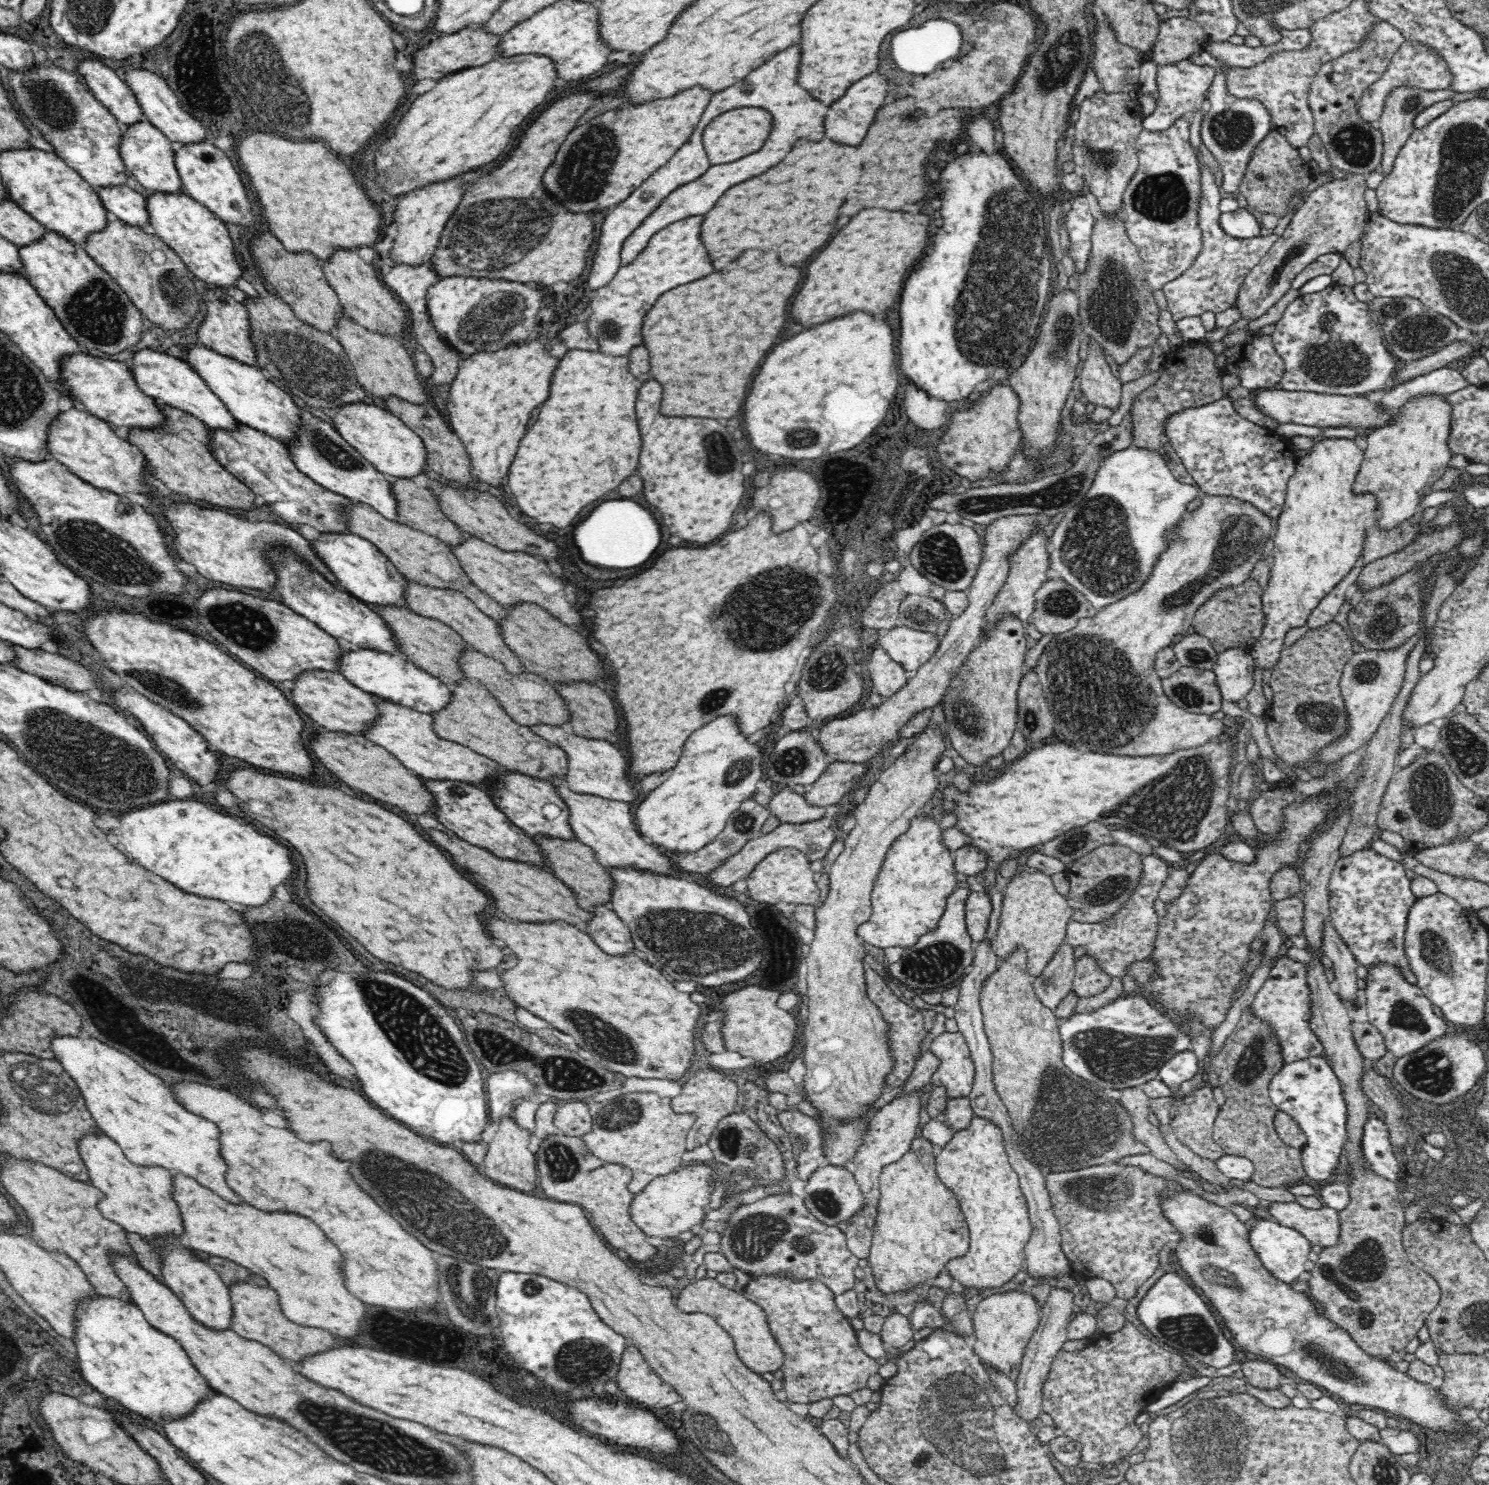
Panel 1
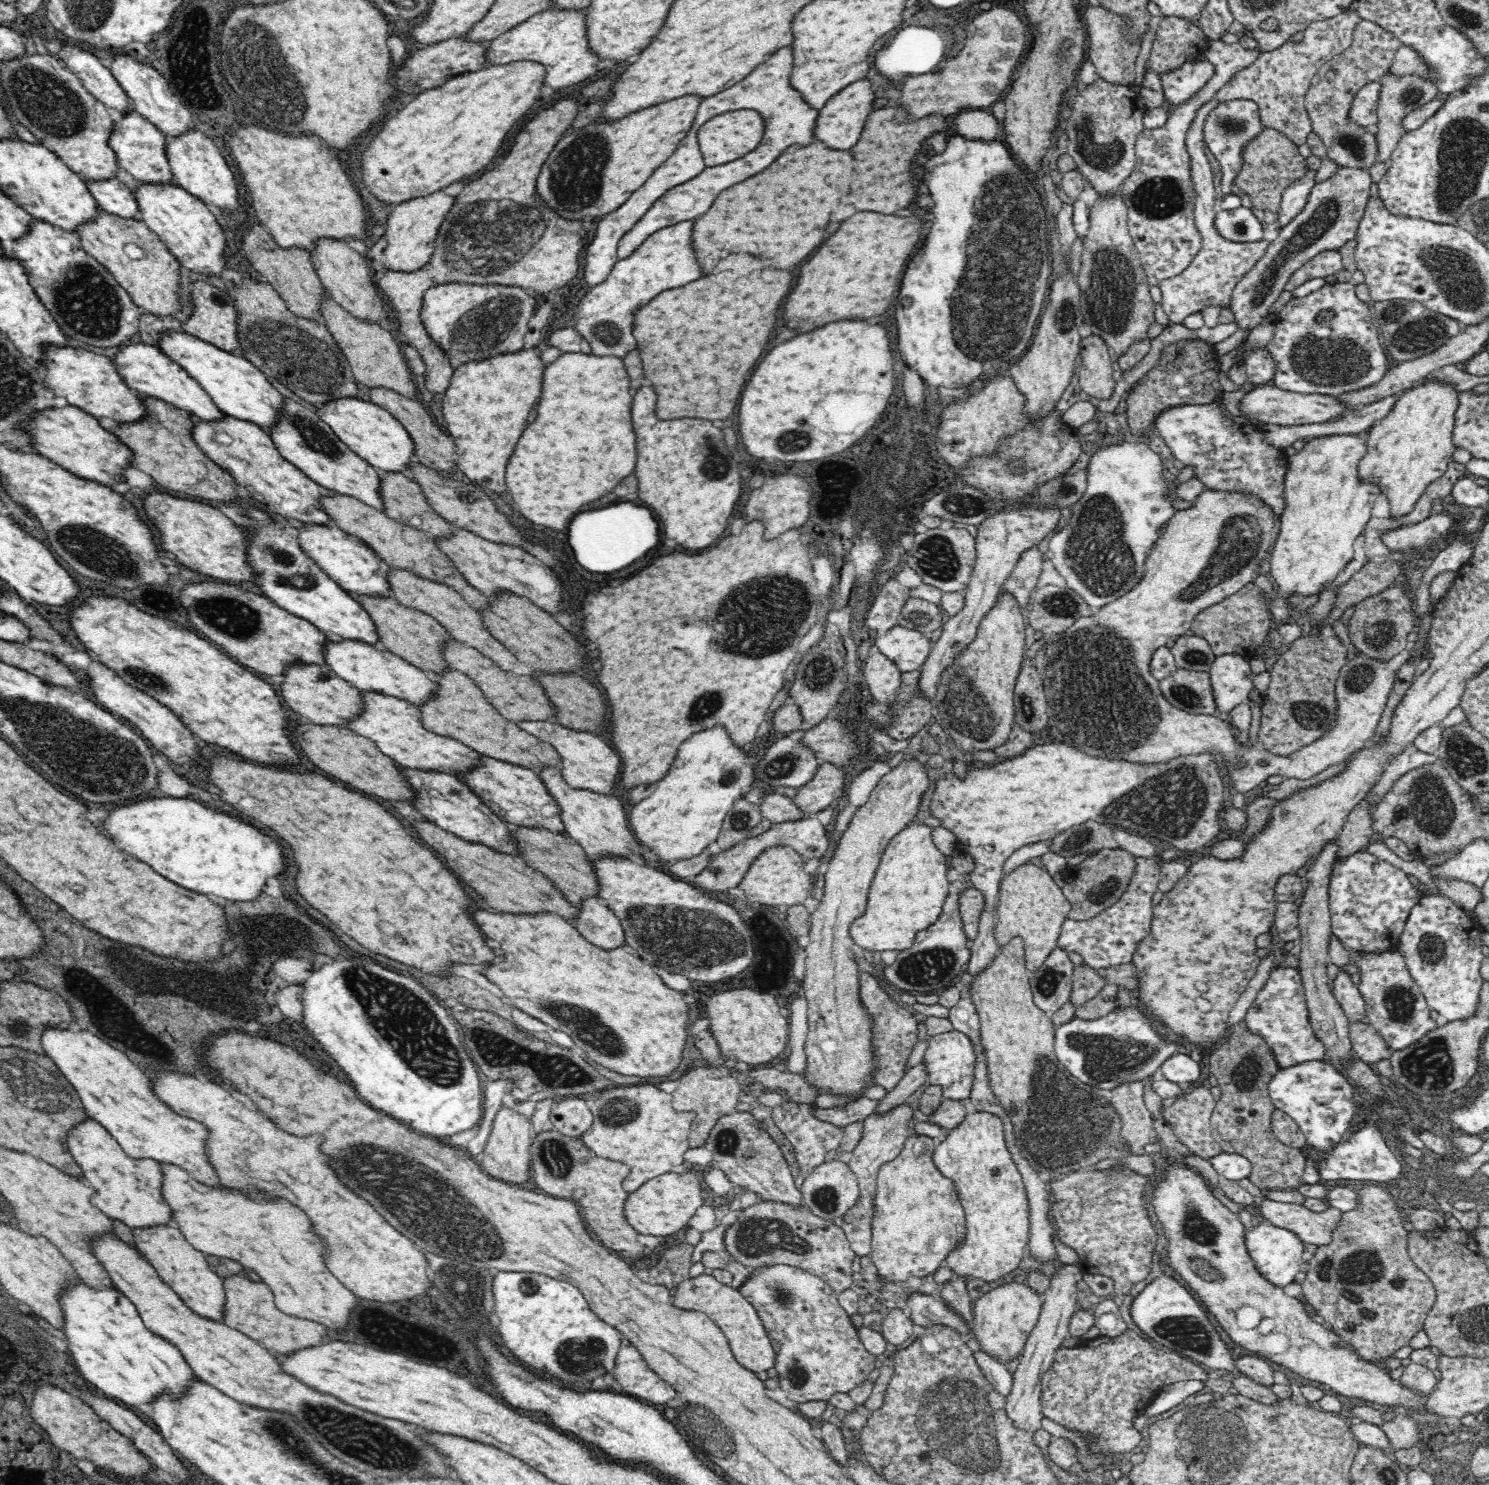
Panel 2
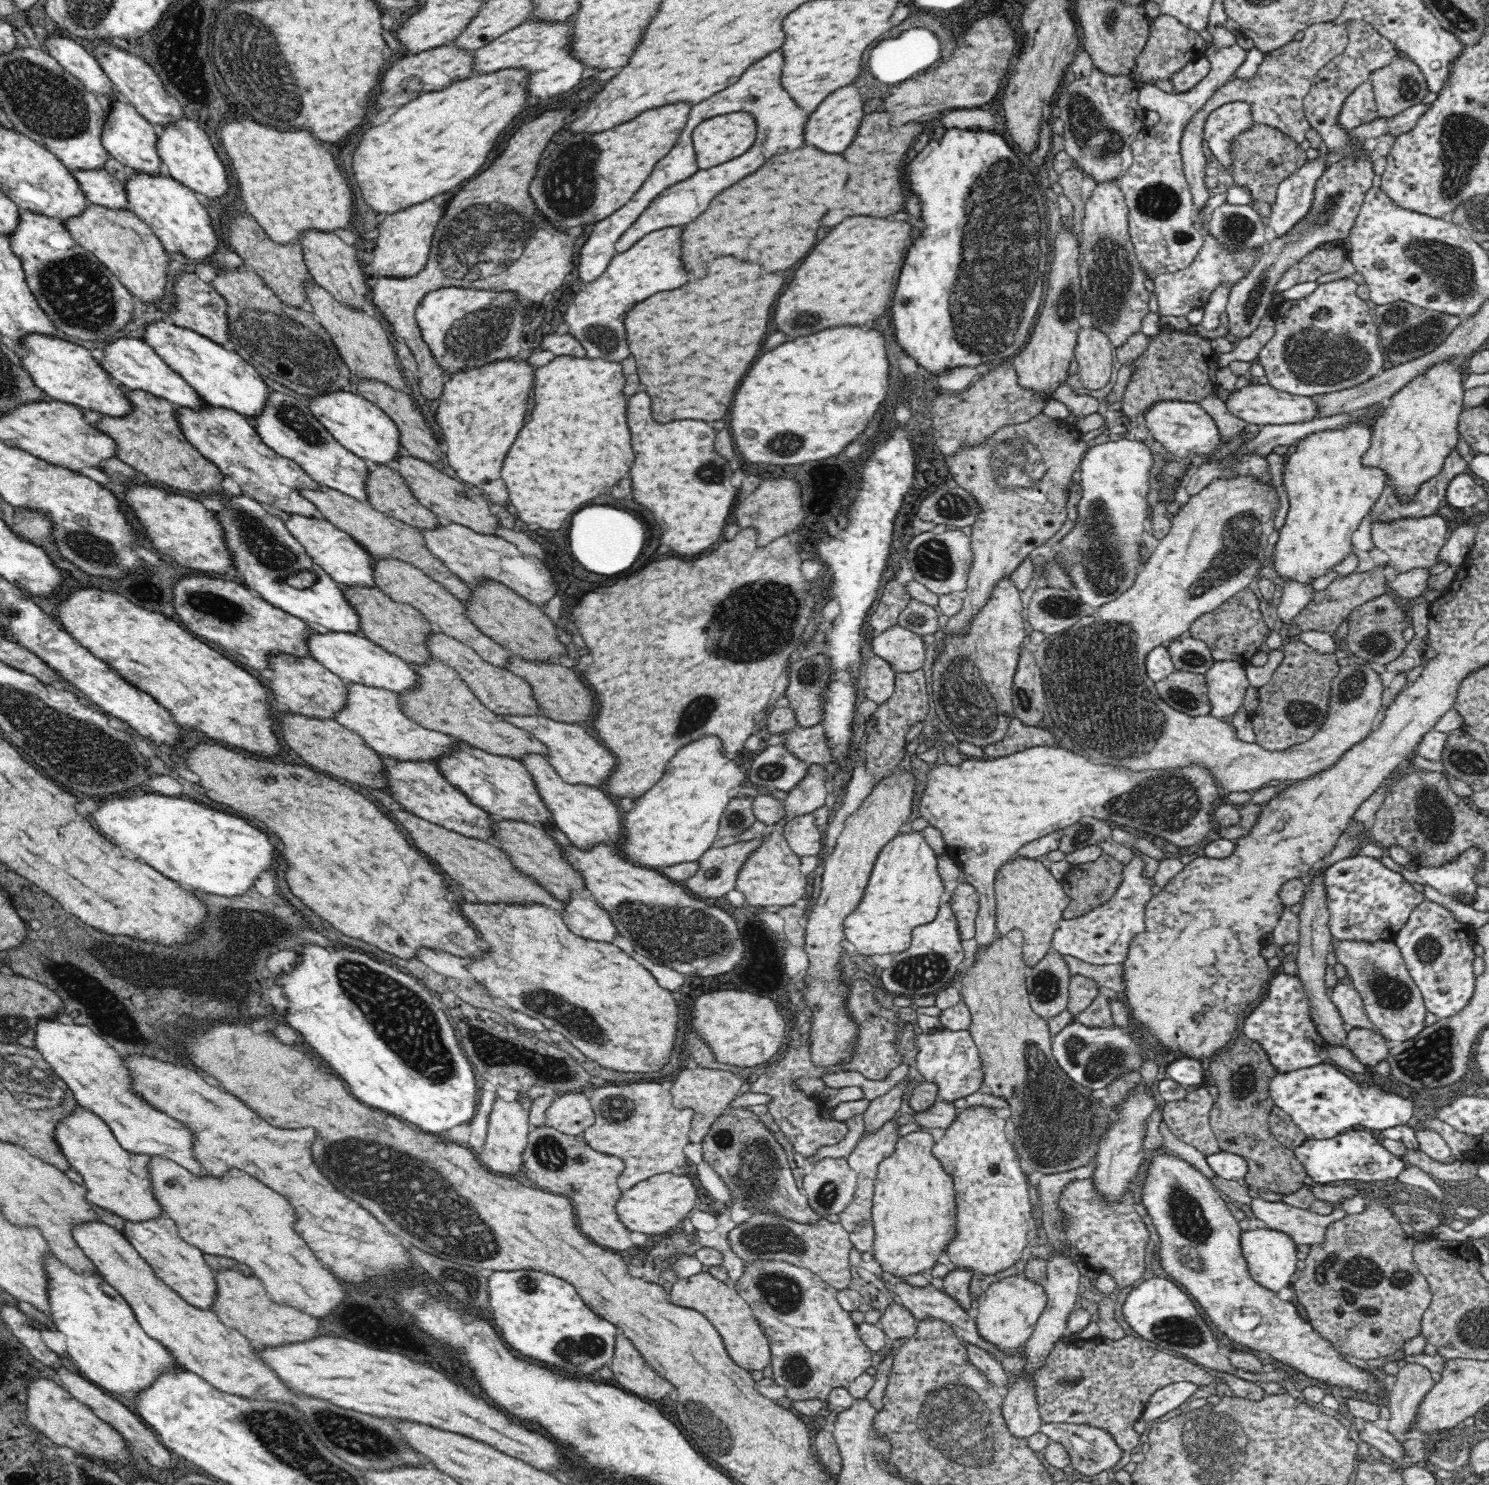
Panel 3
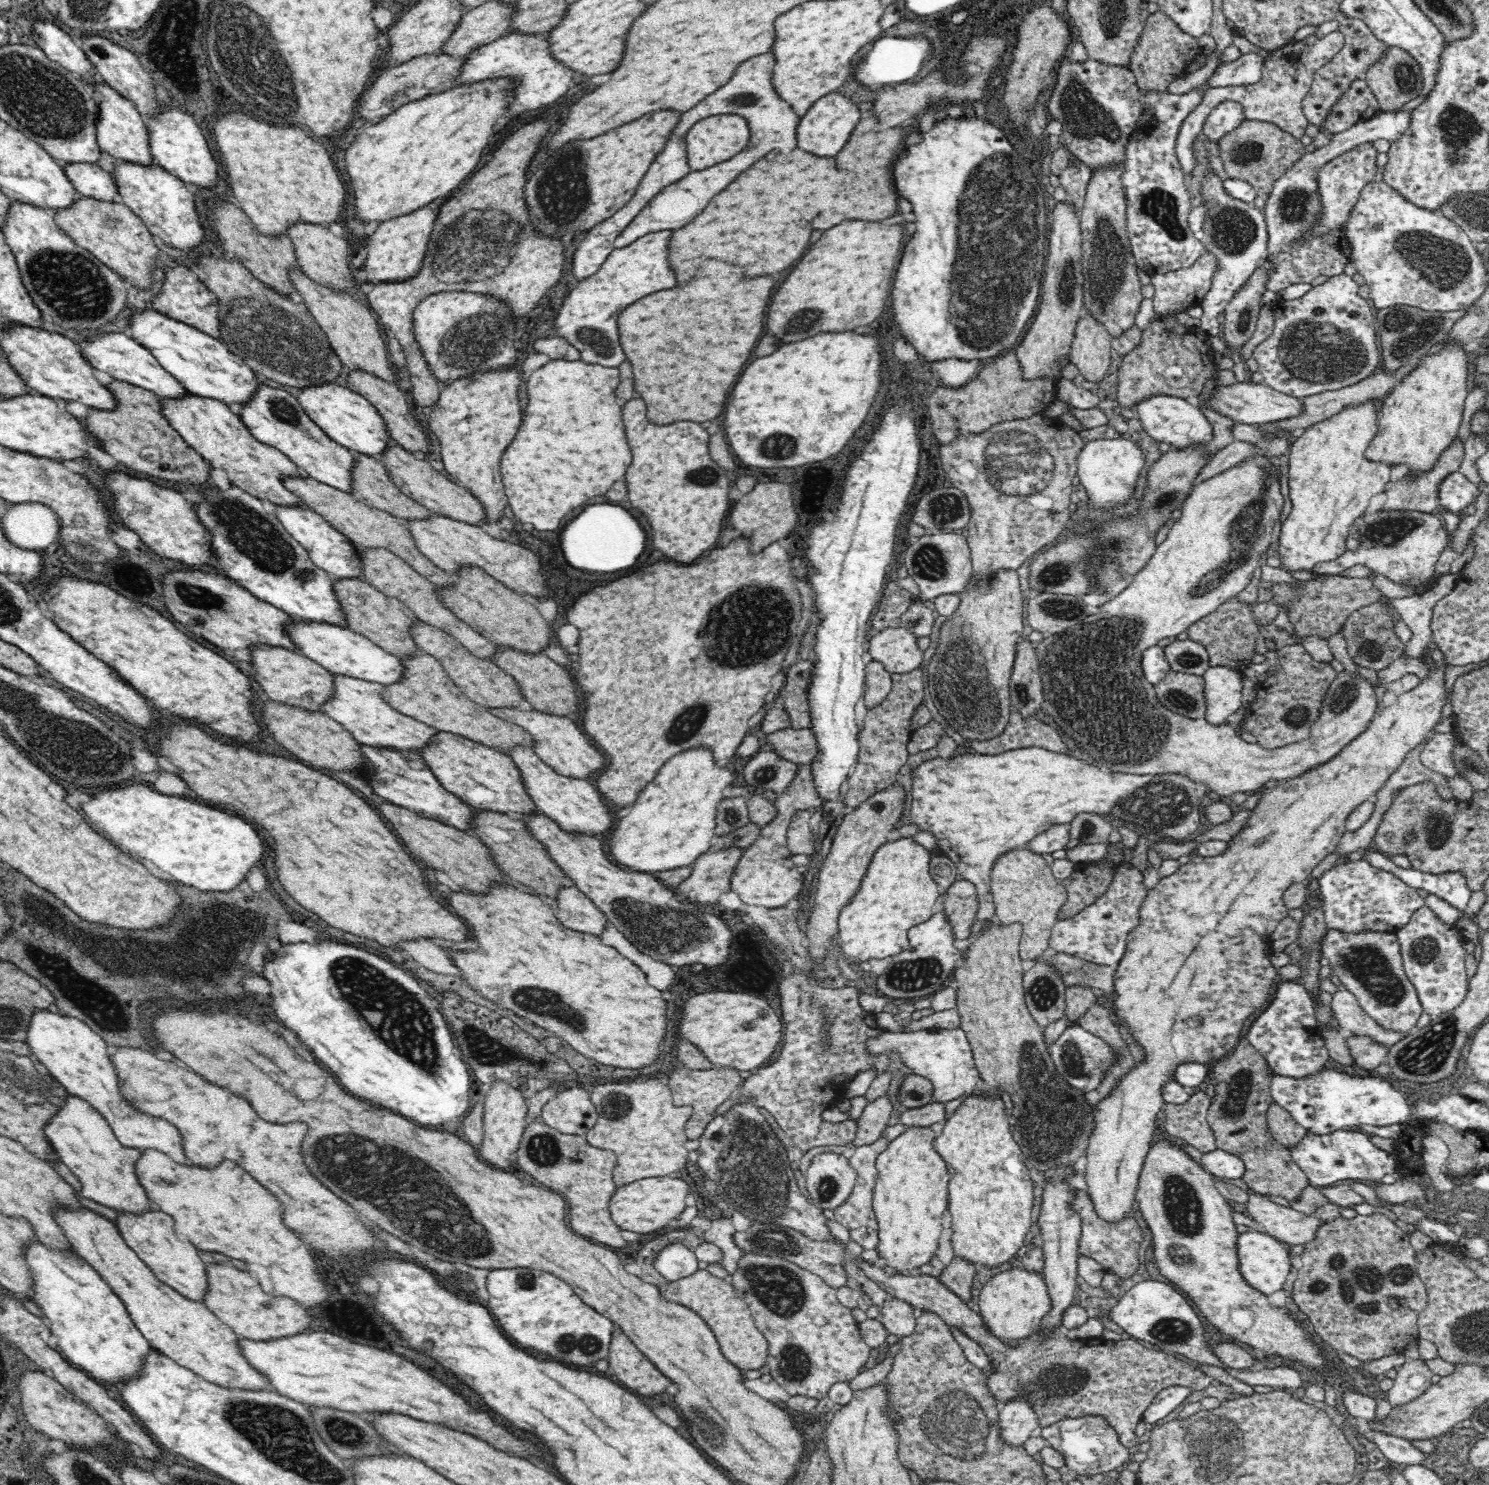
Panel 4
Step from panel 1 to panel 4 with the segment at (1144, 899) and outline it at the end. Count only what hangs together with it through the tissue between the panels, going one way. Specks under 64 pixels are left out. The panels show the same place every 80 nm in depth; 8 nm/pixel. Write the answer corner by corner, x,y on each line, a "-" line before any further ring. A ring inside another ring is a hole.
1131,864
1120,865
1102,896
1098,896
1076,916
1055,921
1048,946
1054,948
1055,952
1078,956
1088,962
1116,966
1126,950
1128,932
1138,926
1138,910
1146,894
1147,889
1142,885
1142,871

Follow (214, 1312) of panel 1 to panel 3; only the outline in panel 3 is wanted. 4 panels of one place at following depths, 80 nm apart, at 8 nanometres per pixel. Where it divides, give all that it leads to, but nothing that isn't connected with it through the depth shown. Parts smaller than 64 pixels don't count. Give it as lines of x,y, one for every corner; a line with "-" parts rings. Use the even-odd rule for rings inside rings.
165,1214
143,1222
125,1220
122,1234
160,1280
173,1288
188,1304
210,1310
216,1296
213,1271
205,1262
204,1253
179,1235
174,1220

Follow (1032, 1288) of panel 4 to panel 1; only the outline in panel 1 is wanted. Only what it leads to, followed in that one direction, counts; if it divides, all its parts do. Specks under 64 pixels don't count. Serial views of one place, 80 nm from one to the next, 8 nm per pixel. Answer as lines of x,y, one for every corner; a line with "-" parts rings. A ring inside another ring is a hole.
1006,1288
992,1291
990,1296
980,1300
971,1312
976,1335
973,1349
978,1358
983,1364
1013,1375
1024,1356
1026,1345
1039,1326
1040,1312
1041,1307
1031,1293

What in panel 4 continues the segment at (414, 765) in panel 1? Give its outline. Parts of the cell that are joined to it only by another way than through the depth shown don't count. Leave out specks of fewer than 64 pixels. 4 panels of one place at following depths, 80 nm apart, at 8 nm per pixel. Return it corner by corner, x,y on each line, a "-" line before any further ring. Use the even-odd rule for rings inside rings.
333,673
332,681
334,692
320,704
320,710
350,732
360,745
418,751
426,747
437,732
428,724
394,710
382,699
382,685
376,682

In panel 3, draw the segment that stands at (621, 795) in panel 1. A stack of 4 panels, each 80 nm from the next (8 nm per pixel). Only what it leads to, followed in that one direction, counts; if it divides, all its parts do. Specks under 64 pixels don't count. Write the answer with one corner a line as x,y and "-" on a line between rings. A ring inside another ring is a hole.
504,715
502,718
509,724
532,733
542,745
546,746
546,754
542,756
564,781
570,784
592,784
602,790
612,775
614,756
575,723
556,721
543,715

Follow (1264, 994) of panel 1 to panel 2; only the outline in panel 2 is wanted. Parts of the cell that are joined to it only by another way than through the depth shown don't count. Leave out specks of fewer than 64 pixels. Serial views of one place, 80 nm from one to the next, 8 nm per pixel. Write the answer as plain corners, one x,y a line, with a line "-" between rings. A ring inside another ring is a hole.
1278,967
1271,972
1265,986
1248,1009
1244,1021
1250,1033
1258,1035
1272,1049
1281,1069
1310,1061
1324,1061
1325,1044
1315,1035
1309,1021
1305,988
1298,968

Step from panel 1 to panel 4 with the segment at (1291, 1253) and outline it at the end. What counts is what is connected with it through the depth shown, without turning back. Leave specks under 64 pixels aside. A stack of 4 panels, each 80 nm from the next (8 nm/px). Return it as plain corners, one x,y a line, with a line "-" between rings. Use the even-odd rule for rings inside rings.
1247,1231
1245,1234
1239,1234
1236,1242
1236,1253
1239,1263
1239,1272
1246,1279
1246,1283
1263,1295
1278,1292
1293,1266
1290,1262
1290,1254
1285,1244
1275,1240
1268,1234
1260,1232

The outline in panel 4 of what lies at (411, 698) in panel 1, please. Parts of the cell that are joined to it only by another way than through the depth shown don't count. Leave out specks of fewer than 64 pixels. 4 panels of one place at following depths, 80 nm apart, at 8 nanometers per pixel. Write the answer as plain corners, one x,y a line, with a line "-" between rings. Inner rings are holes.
290,620
282,624
284,633
296,645
298,652
310,660
321,664
327,671
342,676
361,678
380,684
392,684
402,678
404,669
397,656
382,650
374,641
354,632
347,626
336,626
329,622
315,622
315,620

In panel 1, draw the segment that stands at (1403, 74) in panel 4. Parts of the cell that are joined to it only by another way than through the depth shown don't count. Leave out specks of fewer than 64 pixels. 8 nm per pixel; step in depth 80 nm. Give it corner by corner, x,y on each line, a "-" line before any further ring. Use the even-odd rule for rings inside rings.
1407,84
1396,86
1396,88
1392,88
1392,90
1388,92
1388,96
1386,96
1386,100
1384,100
1382,106
1382,114
1380,114
1379,118
1379,129
1380,133
1382,133
1382,158
1380,168
1386,175
1394,166
1396,155
1400,152
1400,148
1406,144
1410,132
1416,129
1414,125
1412,125
1414,116
1422,112
1424,108
1428,108
1431,104
1448,100
1453,93
1455,92
1450,89
1424,90
1423,88
1408,86

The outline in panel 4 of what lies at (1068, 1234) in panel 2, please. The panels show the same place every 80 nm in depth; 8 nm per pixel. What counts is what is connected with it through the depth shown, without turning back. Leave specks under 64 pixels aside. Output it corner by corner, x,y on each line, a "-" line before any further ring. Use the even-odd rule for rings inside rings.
1079,1189
1074,1194
1072,1209
1080,1215
1082,1220
1082,1237
1079,1240
1080,1256
1083,1255
1096,1260
1106,1272
1112,1271
1121,1279
1132,1276
1138,1268
1138,1250
1145,1245
1142,1228
1138,1226
1138,1222
1132,1216
1128,1216
1126,1220
1122,1220
1118,1224
1107,1224
1097,1216
1089,1195
1084,1194

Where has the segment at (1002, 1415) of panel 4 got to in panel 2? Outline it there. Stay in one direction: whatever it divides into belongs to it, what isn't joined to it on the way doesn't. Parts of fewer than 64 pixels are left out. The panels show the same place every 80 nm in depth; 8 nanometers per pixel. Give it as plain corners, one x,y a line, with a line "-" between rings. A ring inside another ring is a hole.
1062,1264
1050,1275
1050,1284
1042,1294
1043,1305
1038,1317
1038,1322
1030,1337
1025,1342
1023,1352
1014,1363
1011,1373
1013,1375
1012,1388
1010,1394
1006,1396
1006,1415
1010,1417
1010,1422
1020,1431
1036,1432
1041,1428
1044,1418
1042,1412
1042,1378
1044,1372
1052,1366
1056,1348
1062,1346
1062,1341
1069,1335
1070,1318
1078,1310
1078,1288
1076,1283
1083,1279
1083,1272
1076,1266

